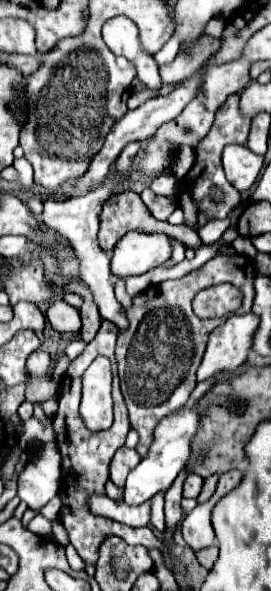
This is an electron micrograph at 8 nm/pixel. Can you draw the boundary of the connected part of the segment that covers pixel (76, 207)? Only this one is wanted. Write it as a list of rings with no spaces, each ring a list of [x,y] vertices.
[[[113,168],[113,174],[109,174],[109,180],[99,186],[97,190],[87,192],[85,196],[77,196],[77,198],[67,198],[63,202],[55,202],[55,200],[47,200],[43,202],[45,210],[41,214],[41,220],[47,228],[57,230],[63,238],[69,240],[69,244],[75,250],[75,256],[79,260],[79,272],[81,272],[81,282],[89,286],[95,304],[99,306],[99,314],[105,320],[111,320],[117,328],[127,328],[127,318],[125,318],[125,310],[123,306],[115,300],[113,294],[113,284],[111,284],[111,270],[109,270],[109,256],[99,248],[97,244],[97,228],[99,228],[99,214],[101,214],[101,206],[105,204],[105,200],[109,200],[117,188],[123,184],[123,176]]]

